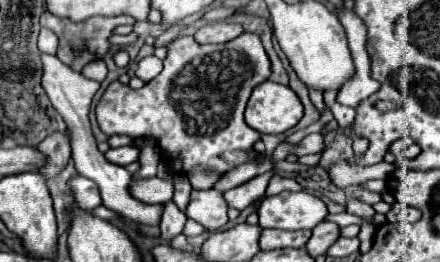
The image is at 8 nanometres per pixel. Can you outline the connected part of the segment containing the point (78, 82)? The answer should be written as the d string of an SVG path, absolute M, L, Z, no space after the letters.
M42 53L42 87L52 103L52 107L62 115L62 119L66 121L68 125L68 133L70 133L70 143L72 143L72 159L76 163L76 171L82 175L82 177L88 177L92 179L98 189L100 189L100 195L102 195L102 201L108 209L120 213L122 217L130 219L130 221L136 221L136 223L144 223L144 225L158 225L160 223L160 217L162 217L162 205L146 205L146 203L140 203L136 201L130 193L128 193L128 183L132 179L132 175L120 167L120 165L114 165L110 163L104 153L98 151L96 147L96 139L92 135L92 125L90 125L90 105L92 105L92 99L100 87L98 81L92 81L92 79L86 79L82 73L74 71L70 65L62 63L56 55L48 55L48 53Z

